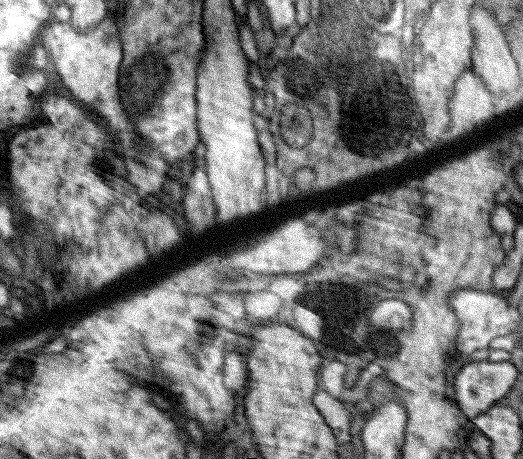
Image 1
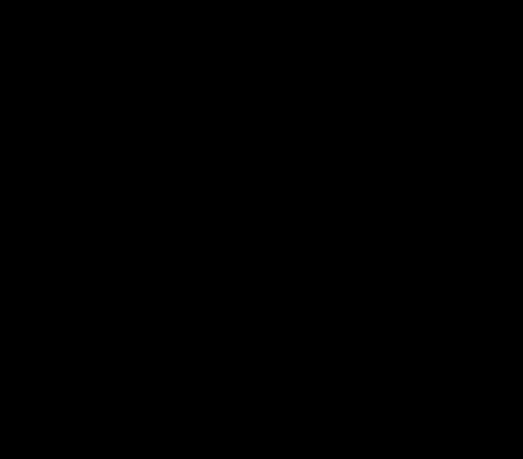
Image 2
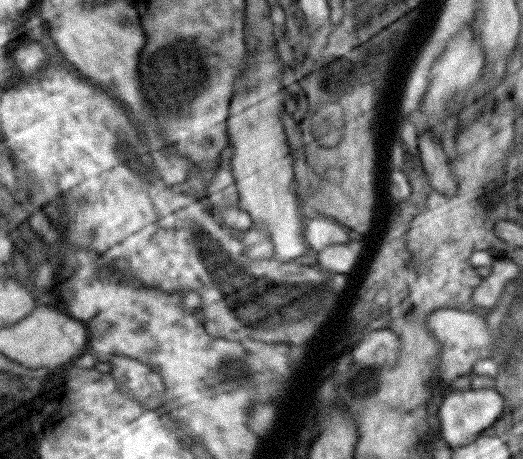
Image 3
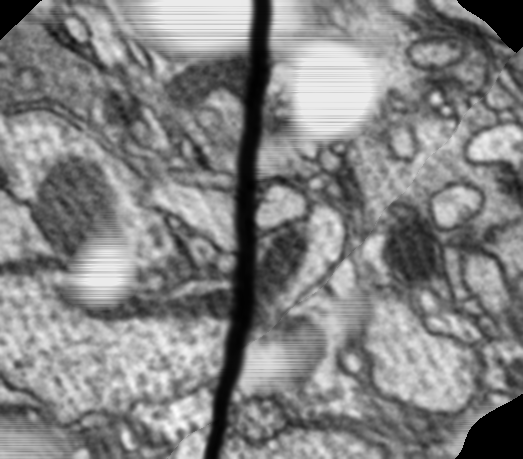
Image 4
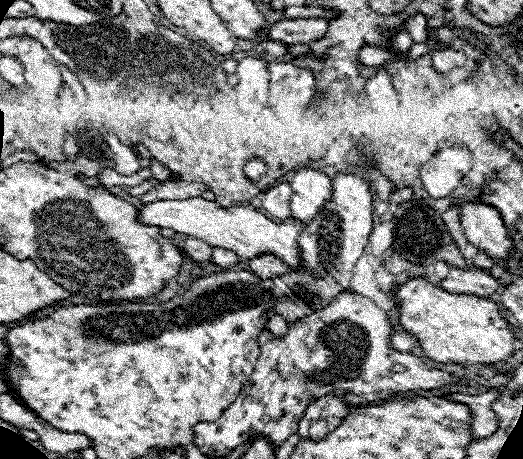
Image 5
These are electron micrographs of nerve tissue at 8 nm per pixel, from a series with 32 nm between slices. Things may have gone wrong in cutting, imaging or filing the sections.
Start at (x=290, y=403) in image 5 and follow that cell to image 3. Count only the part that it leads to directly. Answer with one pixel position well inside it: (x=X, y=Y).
(x=129, y=320)

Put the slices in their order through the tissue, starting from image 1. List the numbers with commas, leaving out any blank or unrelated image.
1, 3, 4, 5

